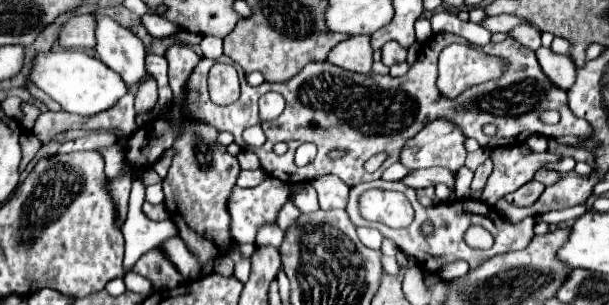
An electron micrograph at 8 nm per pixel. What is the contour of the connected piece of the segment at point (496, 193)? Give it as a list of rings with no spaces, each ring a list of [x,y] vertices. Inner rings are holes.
[[[504,147],[504,149],[494,149],[490,153],[490,159],[494,169],[486,181],[480,201],[494,207],[498,199],[528,183],[544,161],[552,161],[552,155],[534,153],[524,157],[518,147]]]

